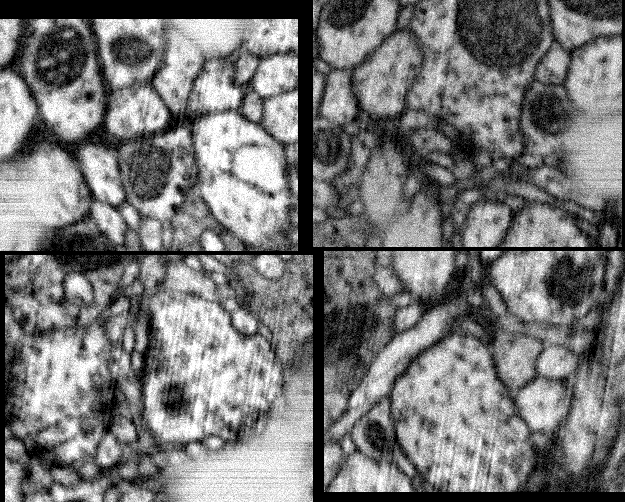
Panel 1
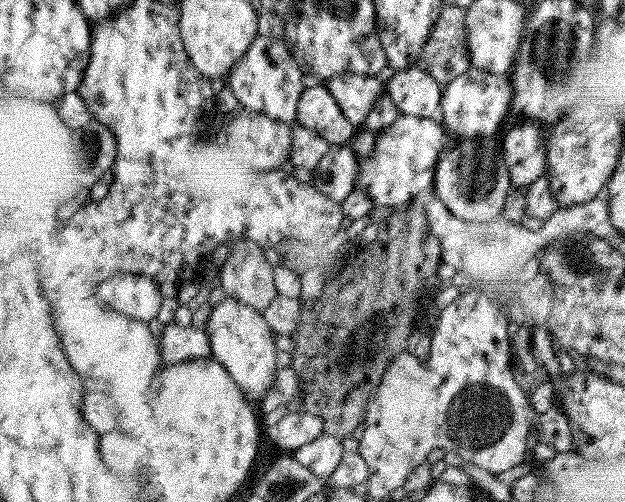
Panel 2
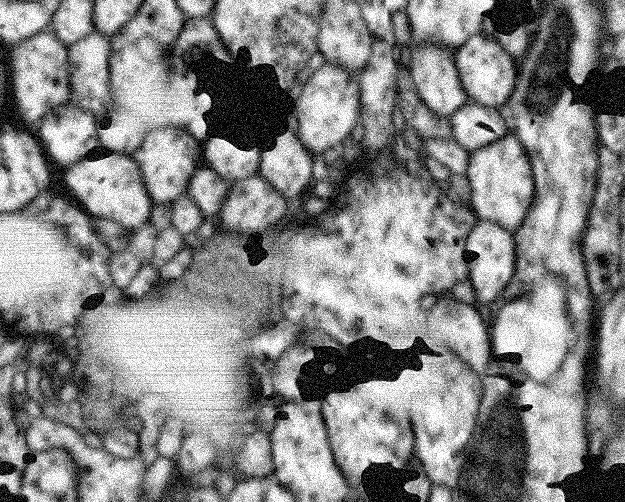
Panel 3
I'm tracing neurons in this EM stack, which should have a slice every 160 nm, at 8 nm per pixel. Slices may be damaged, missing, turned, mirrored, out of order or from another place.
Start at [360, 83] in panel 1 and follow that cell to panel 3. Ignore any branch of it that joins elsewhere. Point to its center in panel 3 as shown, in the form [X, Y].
[253, 206]

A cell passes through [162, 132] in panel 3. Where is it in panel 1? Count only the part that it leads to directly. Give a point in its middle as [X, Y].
[279, 74]

